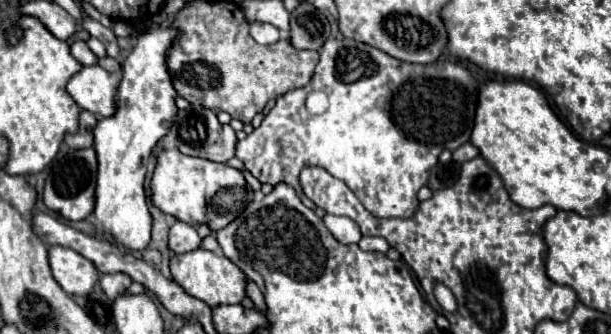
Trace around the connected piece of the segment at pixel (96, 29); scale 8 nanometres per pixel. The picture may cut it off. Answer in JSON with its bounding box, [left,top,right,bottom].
[83,16,119,58]

